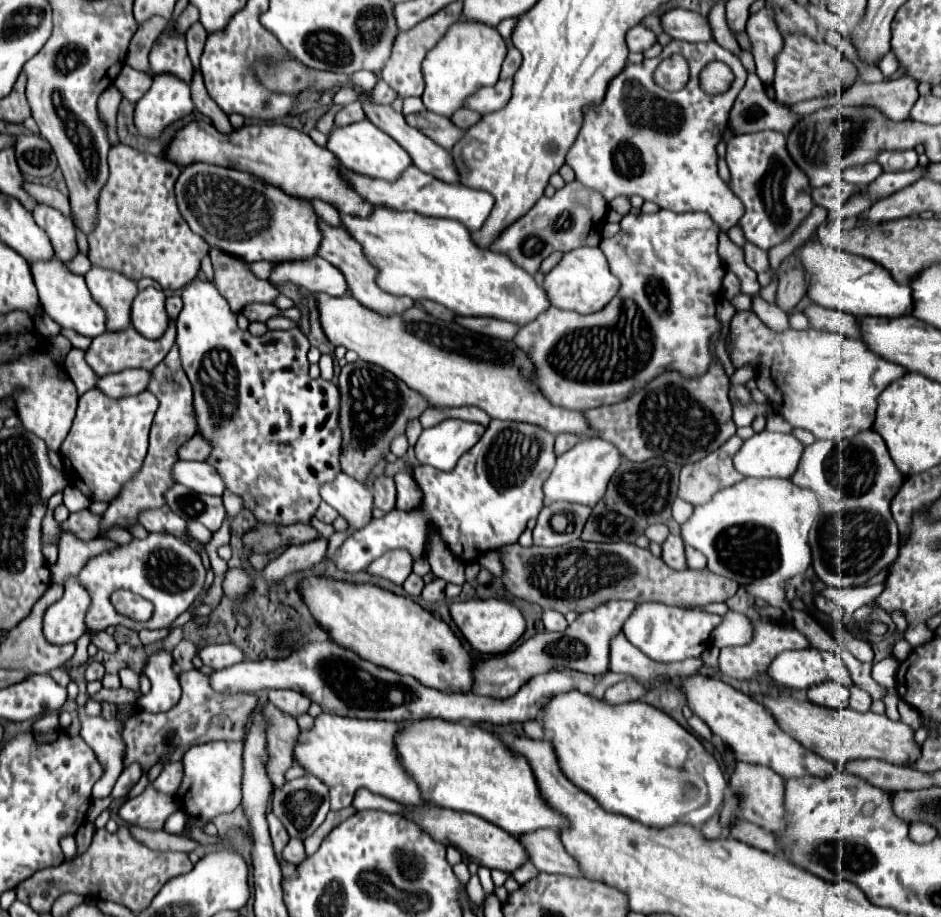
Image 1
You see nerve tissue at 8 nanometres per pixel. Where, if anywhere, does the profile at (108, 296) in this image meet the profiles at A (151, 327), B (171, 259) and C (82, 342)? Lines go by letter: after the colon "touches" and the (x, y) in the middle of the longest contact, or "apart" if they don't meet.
A: touches (130, 307)
B: touches (115, 270)
C: apart

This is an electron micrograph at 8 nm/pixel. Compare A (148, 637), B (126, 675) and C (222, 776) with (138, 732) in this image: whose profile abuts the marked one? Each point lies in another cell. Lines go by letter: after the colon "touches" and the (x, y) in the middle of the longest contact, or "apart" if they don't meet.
A: apart
B: apart
C: touches (208, 742)

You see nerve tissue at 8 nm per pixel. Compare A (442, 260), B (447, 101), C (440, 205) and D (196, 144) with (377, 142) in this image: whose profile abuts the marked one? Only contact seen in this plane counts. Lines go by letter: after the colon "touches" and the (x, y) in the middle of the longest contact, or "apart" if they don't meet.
A: apart
B: apart
C: touches (378, 178)
D: touches (335, 156)

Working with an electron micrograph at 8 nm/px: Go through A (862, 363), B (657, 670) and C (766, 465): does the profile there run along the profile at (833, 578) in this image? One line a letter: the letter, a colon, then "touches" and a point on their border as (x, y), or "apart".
A: touches (845, 438)
B: apart
C: touches (799, 462)

